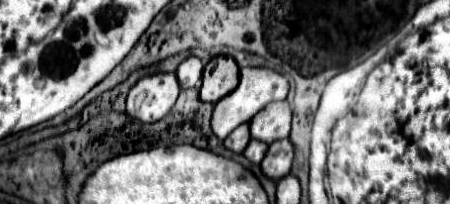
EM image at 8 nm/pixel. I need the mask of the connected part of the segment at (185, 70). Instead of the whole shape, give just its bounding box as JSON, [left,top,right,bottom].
[176,56,204,88]

